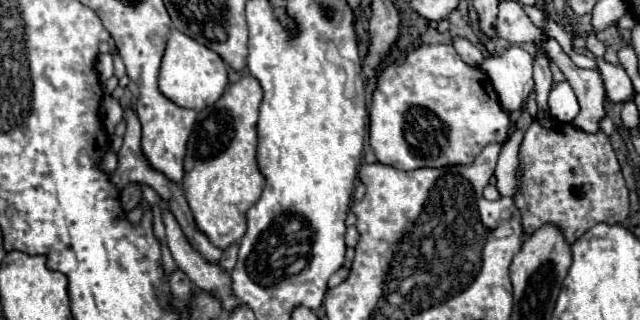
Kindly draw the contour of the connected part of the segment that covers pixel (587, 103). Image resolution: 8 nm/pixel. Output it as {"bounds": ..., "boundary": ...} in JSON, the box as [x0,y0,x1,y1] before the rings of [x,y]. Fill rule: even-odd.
{"bounds":[545,39,605,133],"boundary":[[[555,39],[545,41],[545,51],[549,59],[555,61],[555,65],[561,69],[561,73],[565,75],[565,79],[569,81],[569,85],[573,87],[579,99],[581,111],[575,117],[573,125],[587,133],[599,131],[599,119],[605,117],[605,109],[603,109],[605,87],[603,87],[601,73],[595,69],[579,69]]]}

